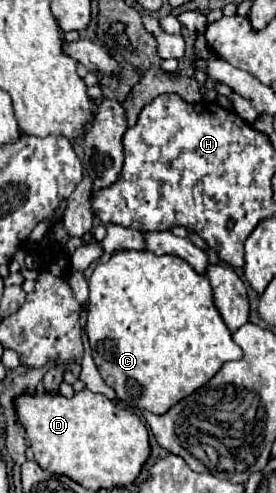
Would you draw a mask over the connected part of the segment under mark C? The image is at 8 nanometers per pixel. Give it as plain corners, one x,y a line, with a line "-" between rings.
123,250
113,254
107,262
99,262
97,268
93,270
93,276
89,280
89,320
85,326
87,338
89,338
89,346
93,350
93,360
97,370
101,370
101,378
105,380
107,386
111,386
117,394
117,398
127,404
127,406
135,406
135,408
145,408
153,414
165,414
171,406
175,406
179,400
183,400
185,396
193,394
197,388
201,388
203,384
207,384
217,372
219,368
229,362
229,360
239,360
243,356
241,348
233,342
229,328
225,326
225,322
221,320
215,304
213,304
213,296
211,296
211,284
209,280
205,280
203,274
195,272
185,260
181,260
179,256
157,256
149,250

